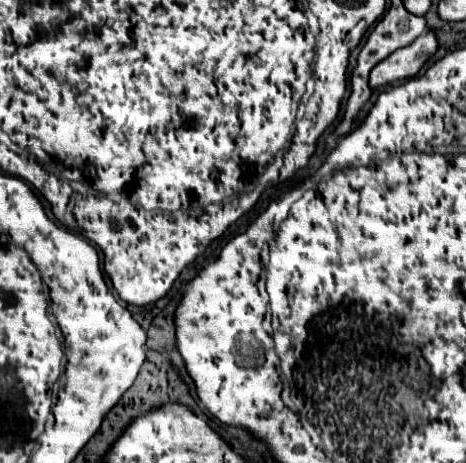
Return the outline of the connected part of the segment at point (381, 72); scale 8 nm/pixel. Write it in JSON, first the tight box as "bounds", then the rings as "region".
{"bounds":[370,30,438,88],"region":[[[426,30],[424,36],[416,38],[410,46],[400,48],[370,72],[370,86],[378,88],[396,80],[414,78],[426,60],[438,52],[438,36],[434,30]]]}

